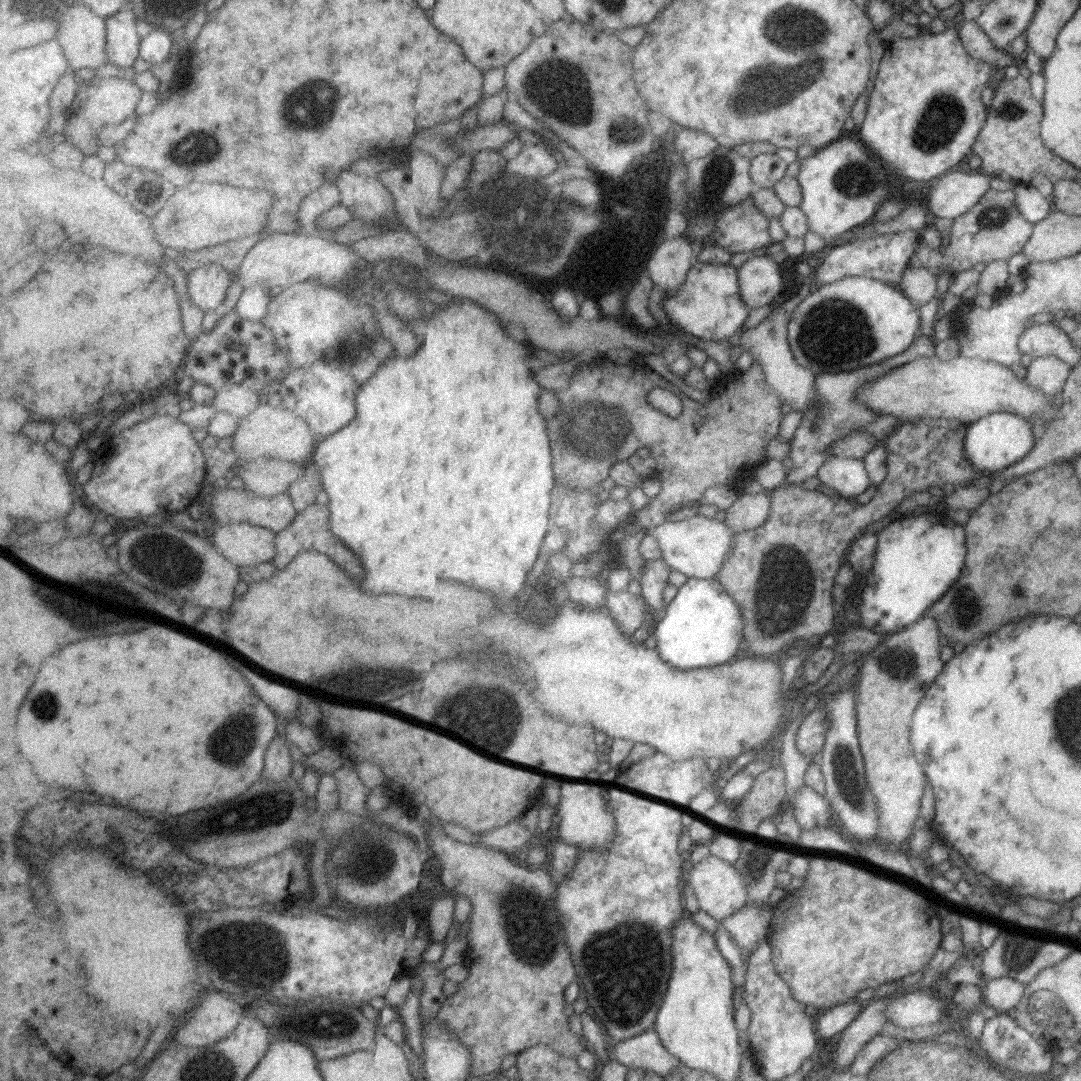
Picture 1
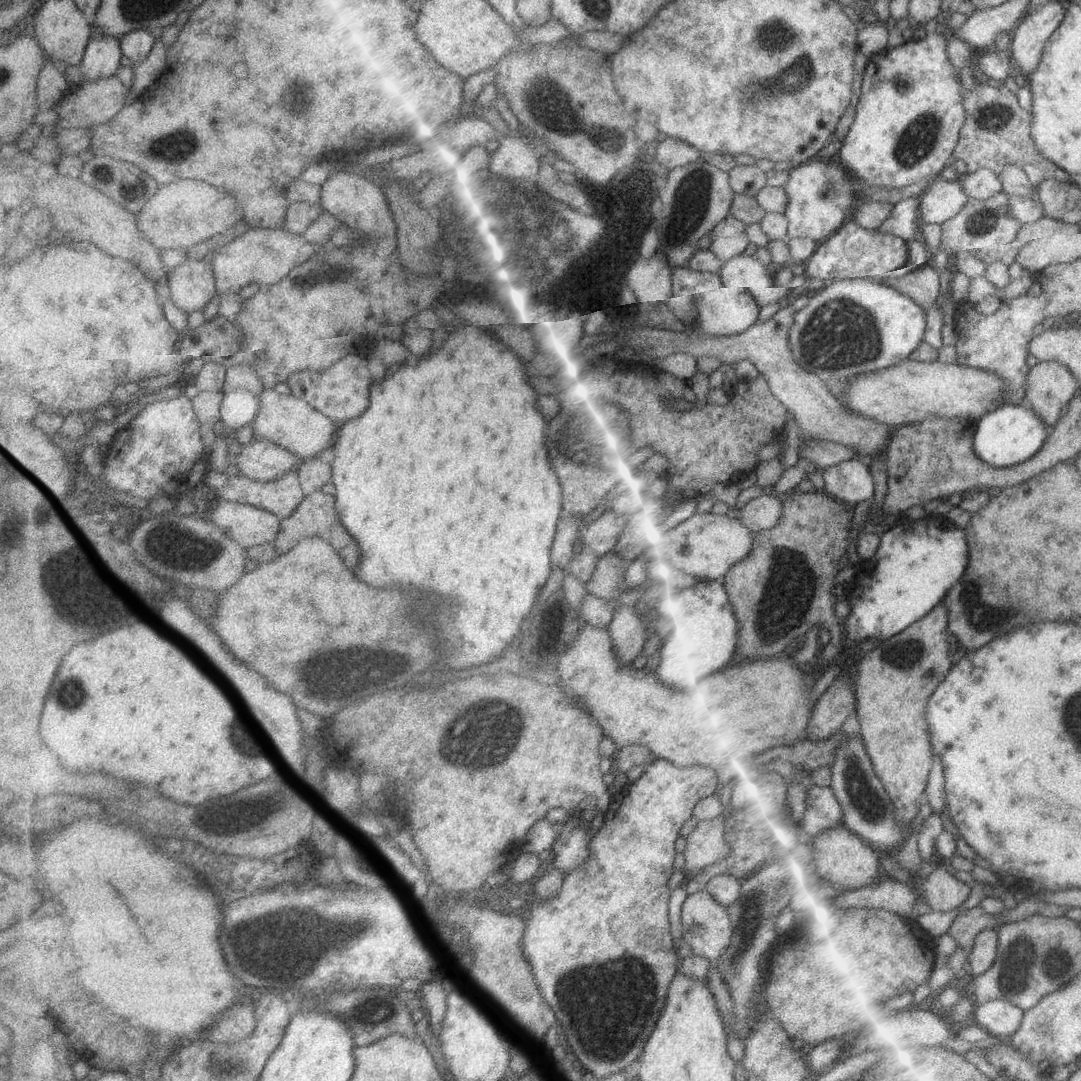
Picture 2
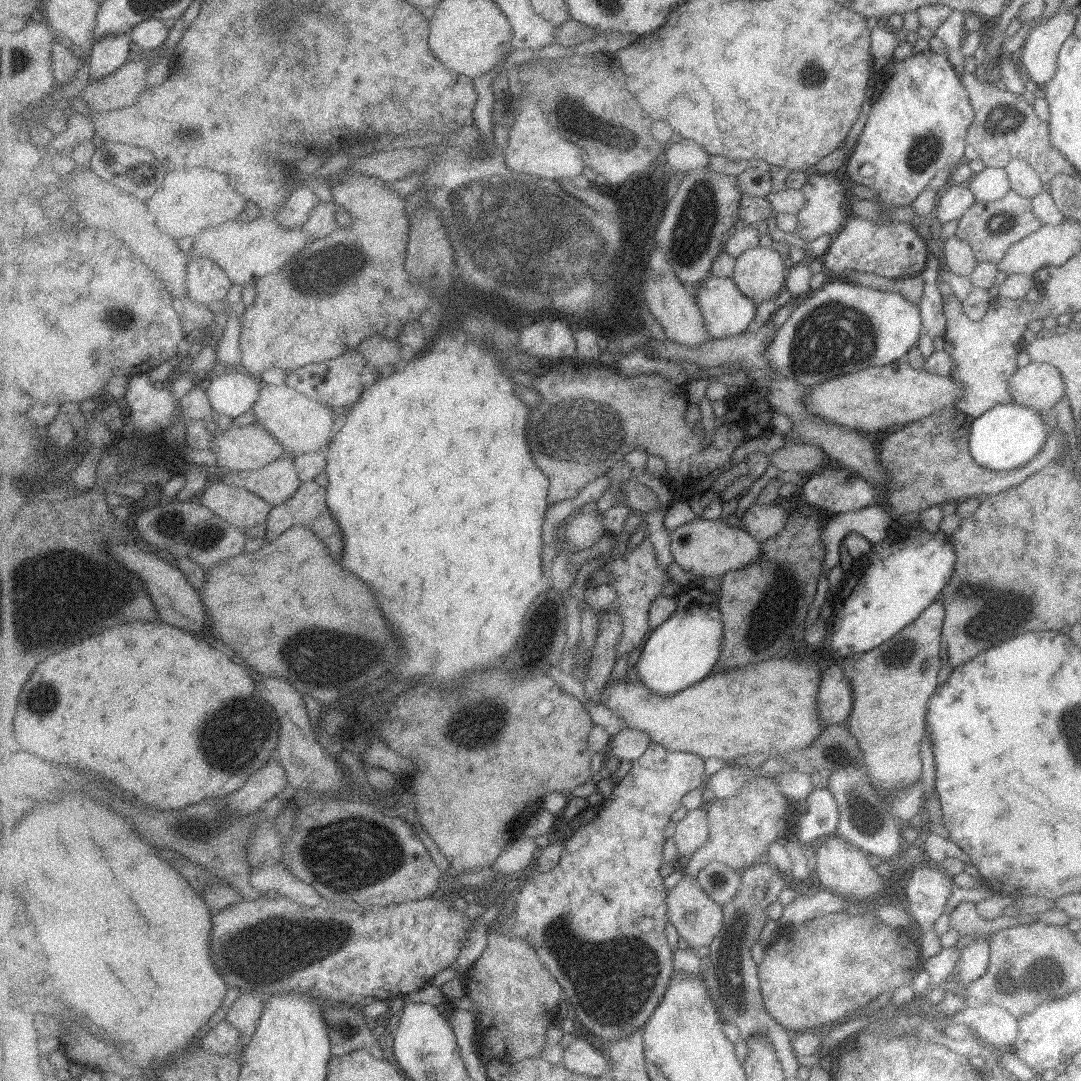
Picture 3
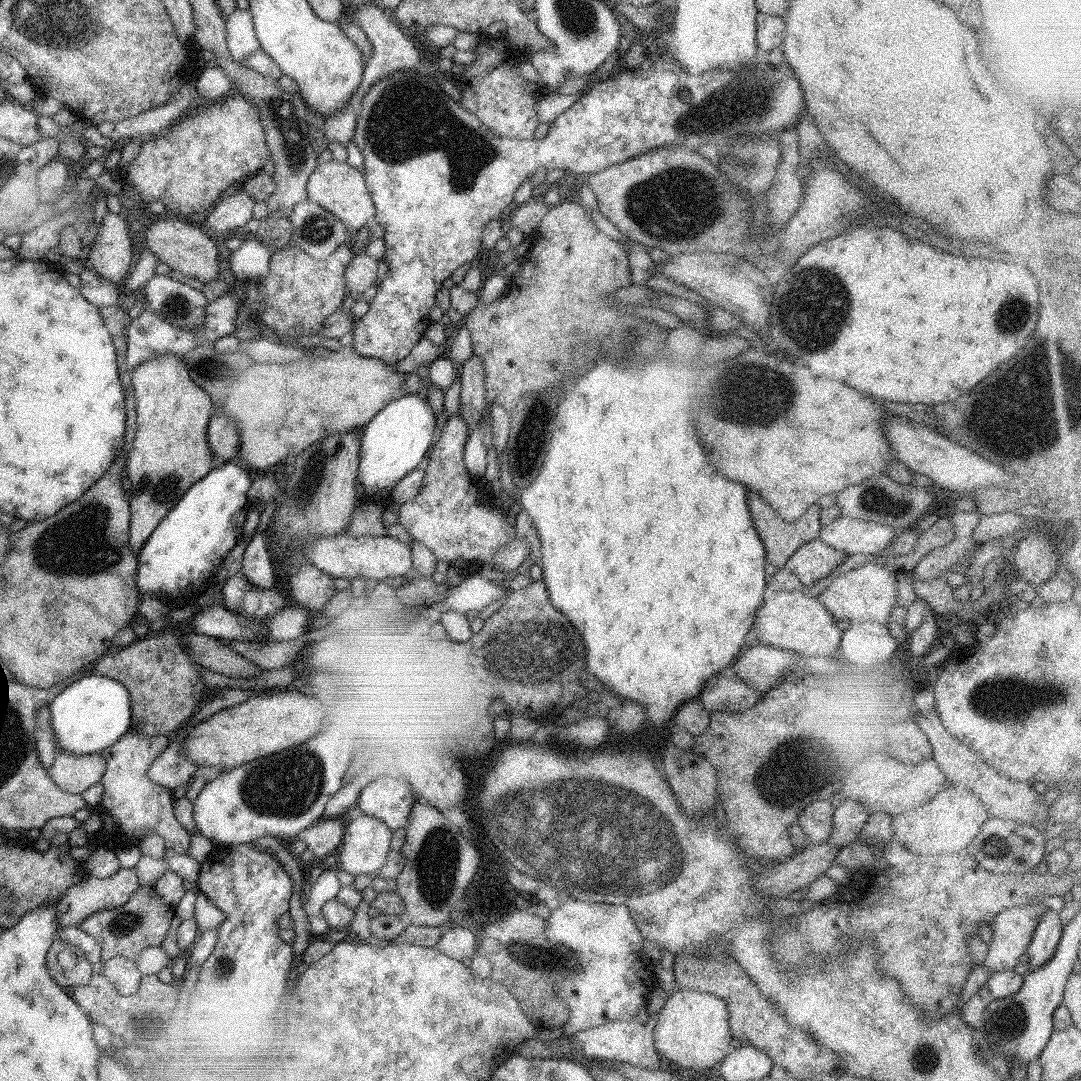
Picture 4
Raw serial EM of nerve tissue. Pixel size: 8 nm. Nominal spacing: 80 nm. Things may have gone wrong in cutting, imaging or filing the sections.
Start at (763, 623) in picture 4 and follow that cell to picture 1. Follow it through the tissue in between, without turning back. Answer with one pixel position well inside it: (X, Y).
(270, 432)

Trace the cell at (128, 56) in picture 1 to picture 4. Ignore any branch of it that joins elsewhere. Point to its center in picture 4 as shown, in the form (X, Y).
(1040, 949)

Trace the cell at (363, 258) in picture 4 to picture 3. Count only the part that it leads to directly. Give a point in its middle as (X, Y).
(694, 830)

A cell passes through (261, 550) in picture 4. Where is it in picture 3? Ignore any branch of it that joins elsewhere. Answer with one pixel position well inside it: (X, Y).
(872, 522)

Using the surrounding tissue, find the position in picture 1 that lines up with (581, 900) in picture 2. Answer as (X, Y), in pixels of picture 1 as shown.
(588, 860)

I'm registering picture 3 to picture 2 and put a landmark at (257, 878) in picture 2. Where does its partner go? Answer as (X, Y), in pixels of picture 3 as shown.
(231, 886)

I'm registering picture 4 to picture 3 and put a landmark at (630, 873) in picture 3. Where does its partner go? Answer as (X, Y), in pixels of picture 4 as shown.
(403, 225)

